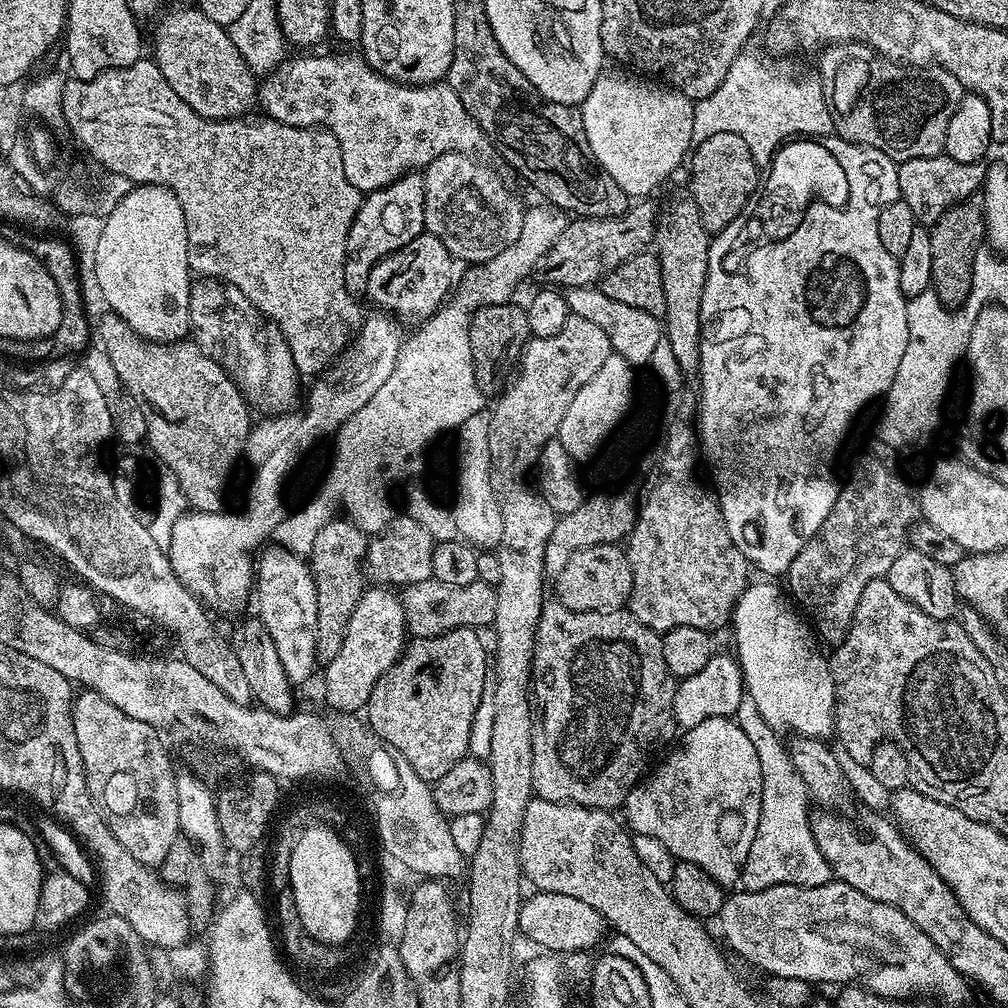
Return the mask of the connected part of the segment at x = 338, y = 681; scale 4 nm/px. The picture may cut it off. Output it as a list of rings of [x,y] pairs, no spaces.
[[[371,588],[361,595],[359,602],[354,606],[354,614],[350,614],[350,626],[346,626],[342,650],[338,650],[338,654],[327,661],[328,669],[324,672],[324,696],[328,699],[327,707],[337,712],[356,714],[359,713],[359,708],[360,711],[367,709],[368,699],[378,678],[382,678],[382,674],[392,668],[406,647],[406,639],[404,640],[406,621],[397,595],[382,588]]]

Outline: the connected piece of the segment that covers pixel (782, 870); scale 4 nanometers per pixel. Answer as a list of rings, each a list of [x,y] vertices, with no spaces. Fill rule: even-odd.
[[[747,698],[741,700],[734,719],[742,734],[754,742],[762,774],[760,821],[750,846],[750,854],[740,872],[739,887],[746,892],[757,892],[763,888],[772,888],[775,884],[797,884],[799,888],[813,888],[828,883],[834,873],[822,850],[815,844],[812,820],[808,816],[809,793],[793,767],[793,757],[788,752],[784,753],[783,746],[772,733],[775,732],[773,725],[760,717],[754,701]]]

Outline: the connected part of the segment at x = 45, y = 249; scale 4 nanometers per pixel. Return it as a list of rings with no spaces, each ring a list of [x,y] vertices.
[[[28,236],[22,241],[22,247],[43,266],[46,274],[50,274],[50,278],[54,278],[54,286],[58,290],[62,318],[58,318],[58,330],[54,330],[54,334],[50,338],[52,356],[72,358],[68,356],[76,356],[79,352],[79,356],[87,353],[90,348],[88,339],[93,339],[94,328],[91,323],[88,325],[88,312],[84,309],[84,292],[80,289],[82,275],[80,268],[77,267],[77,253],[74,251],[73,245],[67,239],[64,241],[51,240],[48,236]]]

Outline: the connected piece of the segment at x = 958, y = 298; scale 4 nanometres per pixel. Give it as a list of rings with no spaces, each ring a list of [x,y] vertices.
[[[969,198],[960,201],[937,224],[930,228],[930,288],[945,306],[959,306],[970,294],[972,259],[976,257],[976,239],[983,235],[982,217],[984,205],[979,199]]]

